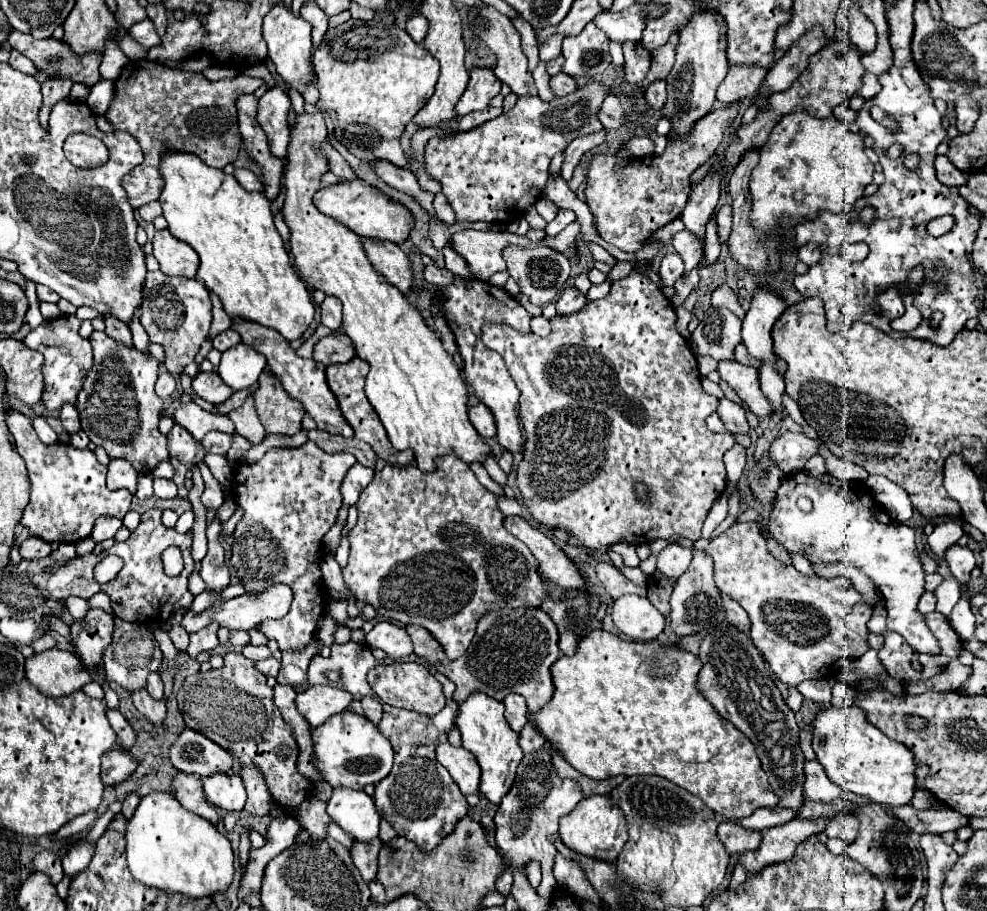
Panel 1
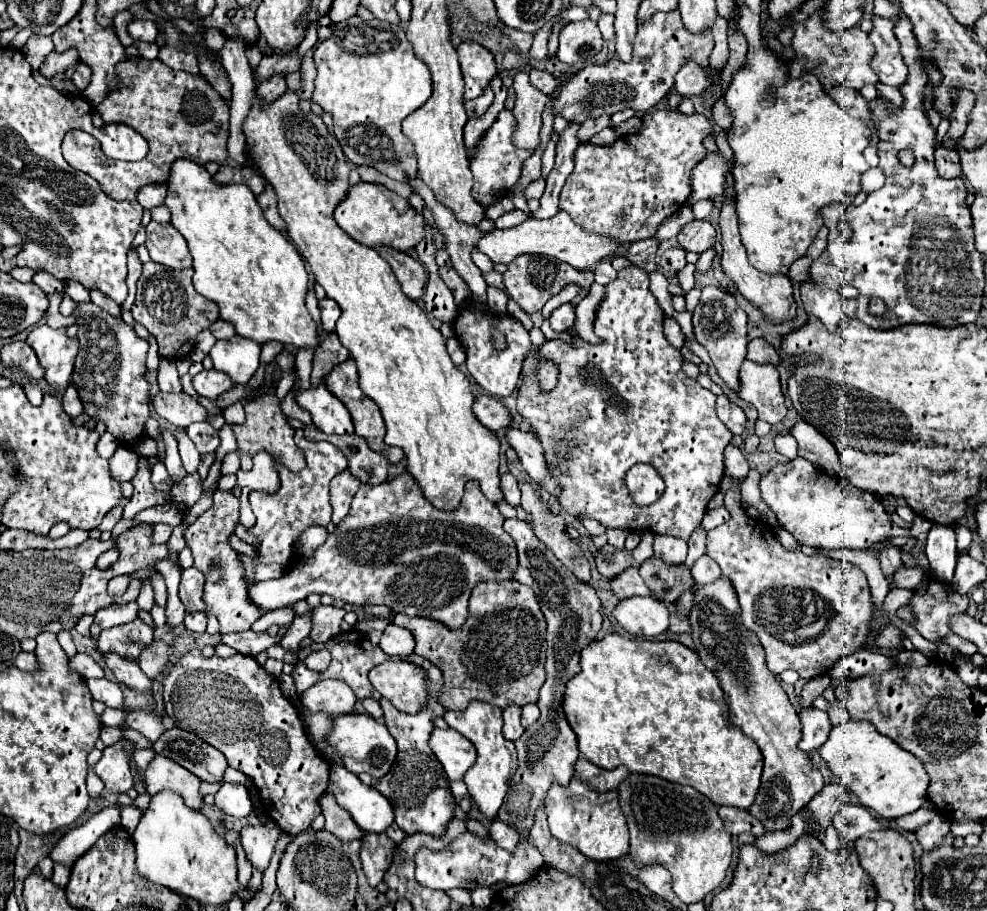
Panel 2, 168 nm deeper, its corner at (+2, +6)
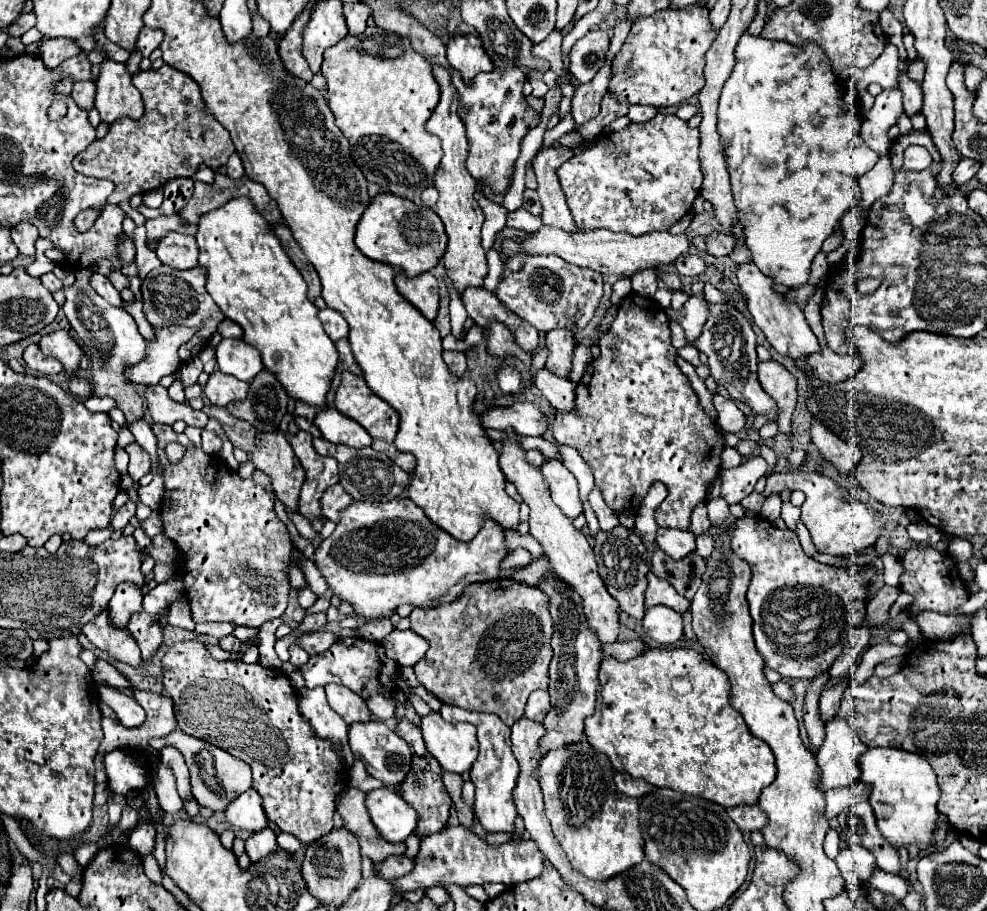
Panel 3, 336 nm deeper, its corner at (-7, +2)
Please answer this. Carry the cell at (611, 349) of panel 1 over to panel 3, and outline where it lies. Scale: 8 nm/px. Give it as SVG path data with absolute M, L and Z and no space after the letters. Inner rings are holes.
M629 295L619 305L611 329L601 339L601 355L589 363L583 379L577 385L575 413L557 413L553 421L553 437L557 443L569 445L581 453L595 475L595 485L601 489L605 503L615 511L637 511L649 483L661 481L667 485L667 497L655 511L659 527L689 529L691 511L707 499L707 485L719 475L723 435L715 423L699 407L699 399L689 385L689 379L675 363L677 351L671 345L671 331L665 311L641 295Z

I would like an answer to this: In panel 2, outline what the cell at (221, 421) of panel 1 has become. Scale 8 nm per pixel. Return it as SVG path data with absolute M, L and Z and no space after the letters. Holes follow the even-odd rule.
M158 393L152 399L152 403L160 417L182 429L186 429L192 423L208 419L208 411L198 401L184 393Z

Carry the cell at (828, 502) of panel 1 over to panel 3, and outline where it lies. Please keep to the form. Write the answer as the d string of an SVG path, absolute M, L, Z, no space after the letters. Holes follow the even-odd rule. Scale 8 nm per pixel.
M787 471L787 473L773 473L767 479L767 495L775 493L777 489L799 489L805 493L805 503L801 507L801 519L805 527L809 529L809 535L813 539L813 545L819 553L829 555L859 555L867 549L867 545L873 545L877 537L883 533L883 517L875 513L871 507L853 501L841 485L837 485L833 479L821 475L821 473L807 473L807 471Z

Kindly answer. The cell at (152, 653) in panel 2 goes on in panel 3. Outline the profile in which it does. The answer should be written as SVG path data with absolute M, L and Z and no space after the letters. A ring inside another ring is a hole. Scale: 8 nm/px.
M147 611L133 613L133 617L127 623L127 631L135 637L143 659L149 659L157 651L157 647L163 643L163 633L159 623Z

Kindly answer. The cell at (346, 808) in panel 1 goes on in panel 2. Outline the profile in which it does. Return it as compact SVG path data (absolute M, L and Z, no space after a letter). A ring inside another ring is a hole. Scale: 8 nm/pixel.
M332 763L326 791L336 797L336 803L340 803L340 807L352 815L354 823L362 831L382 833L394 823L394 811L388 799L376 789L364 785L342 765Z

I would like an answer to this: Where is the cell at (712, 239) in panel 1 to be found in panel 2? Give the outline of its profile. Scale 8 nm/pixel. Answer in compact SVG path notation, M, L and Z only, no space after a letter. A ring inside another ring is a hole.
M688 263L680 273L678 273L678 279L680 279L680 285L684 291L690 291L694 287L694 273L696 273L696 265L694 263Z

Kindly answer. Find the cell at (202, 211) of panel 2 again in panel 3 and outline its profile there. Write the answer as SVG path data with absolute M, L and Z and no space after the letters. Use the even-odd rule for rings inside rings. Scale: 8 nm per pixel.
M233 199L225 207L209 211L199 219L197 227L199 231L195 239L199 245L199 265L207 269L207 291L213 301L227 319L243 327L243 341L261 351L263 369L277 375L277 381L285 387L289 397L325 409L331 379L337 369L337 349L317 319L317 307L307 299L307 283L301 279L301 273L287 257L275 233L269 231L265 219L257 215L249 199Z

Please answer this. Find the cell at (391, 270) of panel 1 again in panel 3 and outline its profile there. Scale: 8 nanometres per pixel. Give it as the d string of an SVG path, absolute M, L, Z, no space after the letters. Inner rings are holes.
M403 273L395 275L397 291L429 321L435 321L439 311L439 287L437 279L431 273L421 273L417 277L405 277Z

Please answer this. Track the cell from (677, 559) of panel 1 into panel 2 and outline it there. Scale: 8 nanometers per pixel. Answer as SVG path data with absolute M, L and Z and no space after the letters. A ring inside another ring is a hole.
M656 535L654 541L654 557L664 563L684 563L686 559L686 541L668 535Z

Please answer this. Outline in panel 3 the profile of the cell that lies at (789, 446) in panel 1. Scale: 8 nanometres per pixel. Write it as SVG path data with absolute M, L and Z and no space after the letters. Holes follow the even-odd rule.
M815 423L811 427L811 437L821 455L833 463L839 471L853 471L861 463L861 449L857 445L845 443L837 435L833 435L823 423Z

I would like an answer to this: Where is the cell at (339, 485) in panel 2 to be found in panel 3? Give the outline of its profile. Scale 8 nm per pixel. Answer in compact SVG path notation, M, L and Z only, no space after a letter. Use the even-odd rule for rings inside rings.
M339 483L331 485L325 489L325 495L321 495L321 515L325 515L325 519L339 519L339 511L351 503L353 499L343 491Z

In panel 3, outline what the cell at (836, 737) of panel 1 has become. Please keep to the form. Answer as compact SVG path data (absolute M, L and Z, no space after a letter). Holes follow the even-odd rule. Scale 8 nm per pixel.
M869 747L861 755L861 781L873 787L869 803L875 809L877 829L891 847L917 845L919 851L933 847L933 831L937 829L939 785L931 765L909 751Z

